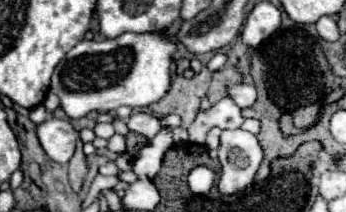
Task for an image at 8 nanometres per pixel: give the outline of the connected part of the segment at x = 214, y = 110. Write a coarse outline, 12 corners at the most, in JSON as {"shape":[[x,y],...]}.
{"shape":[[231,97],[201,111],[195,121],[187,129],[191,143],[203,143],[211,127],[237,129],[242,110]]}

